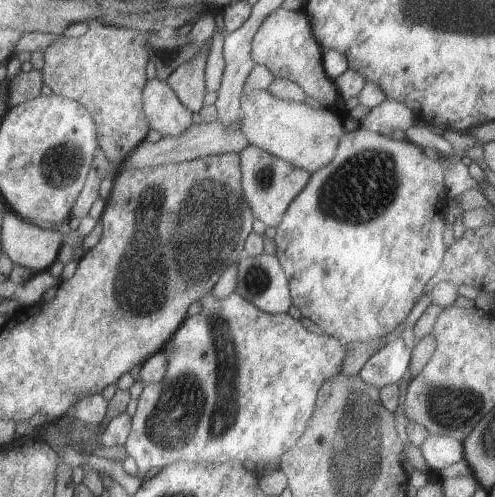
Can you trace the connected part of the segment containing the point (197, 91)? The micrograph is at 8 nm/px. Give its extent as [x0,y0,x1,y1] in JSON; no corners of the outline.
[167,50,207,113]

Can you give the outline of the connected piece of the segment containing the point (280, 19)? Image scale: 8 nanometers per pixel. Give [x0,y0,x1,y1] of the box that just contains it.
[251,7,338,108]

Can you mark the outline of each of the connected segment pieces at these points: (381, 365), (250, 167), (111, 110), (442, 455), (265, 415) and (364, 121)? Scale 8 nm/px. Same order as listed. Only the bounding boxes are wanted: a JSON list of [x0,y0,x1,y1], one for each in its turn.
[[360,289,430,388],[238,144,311,228],[44,20,150,164],[420,434,464,472],[125,291,346,481],[359,99,417,135]]

